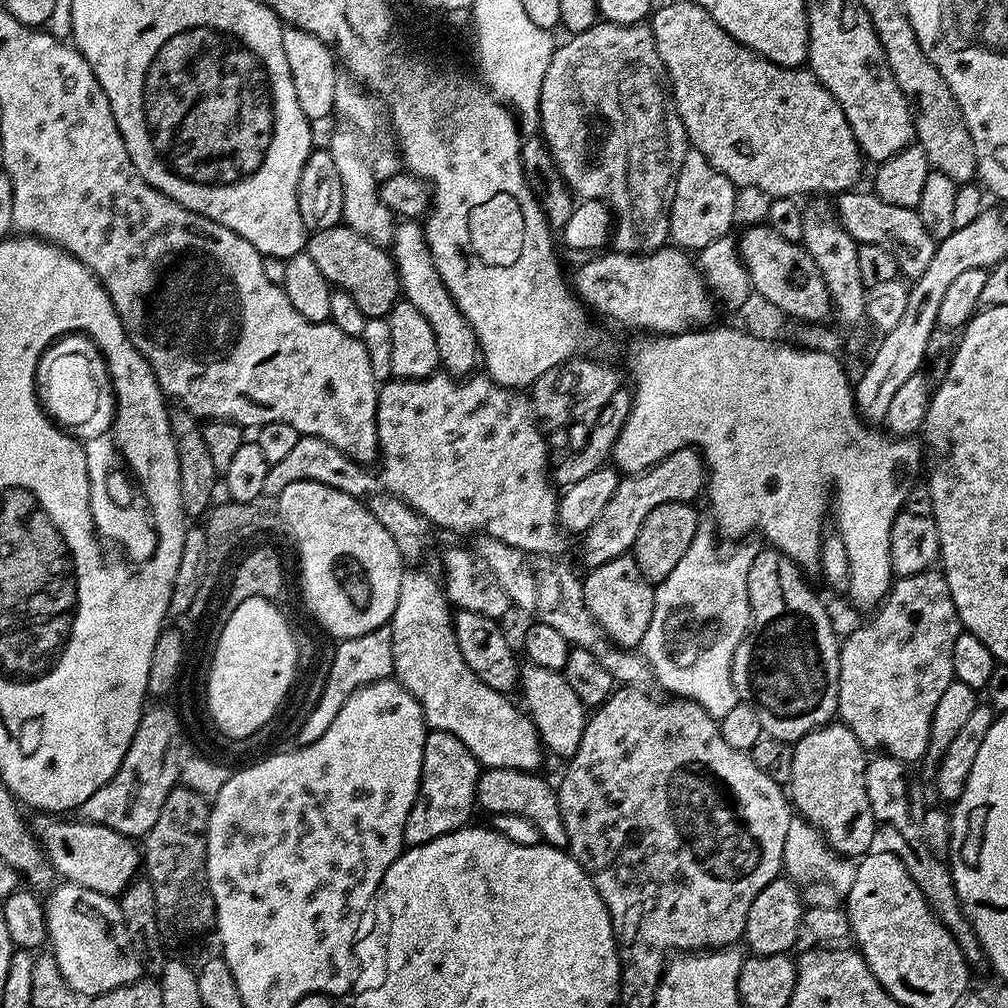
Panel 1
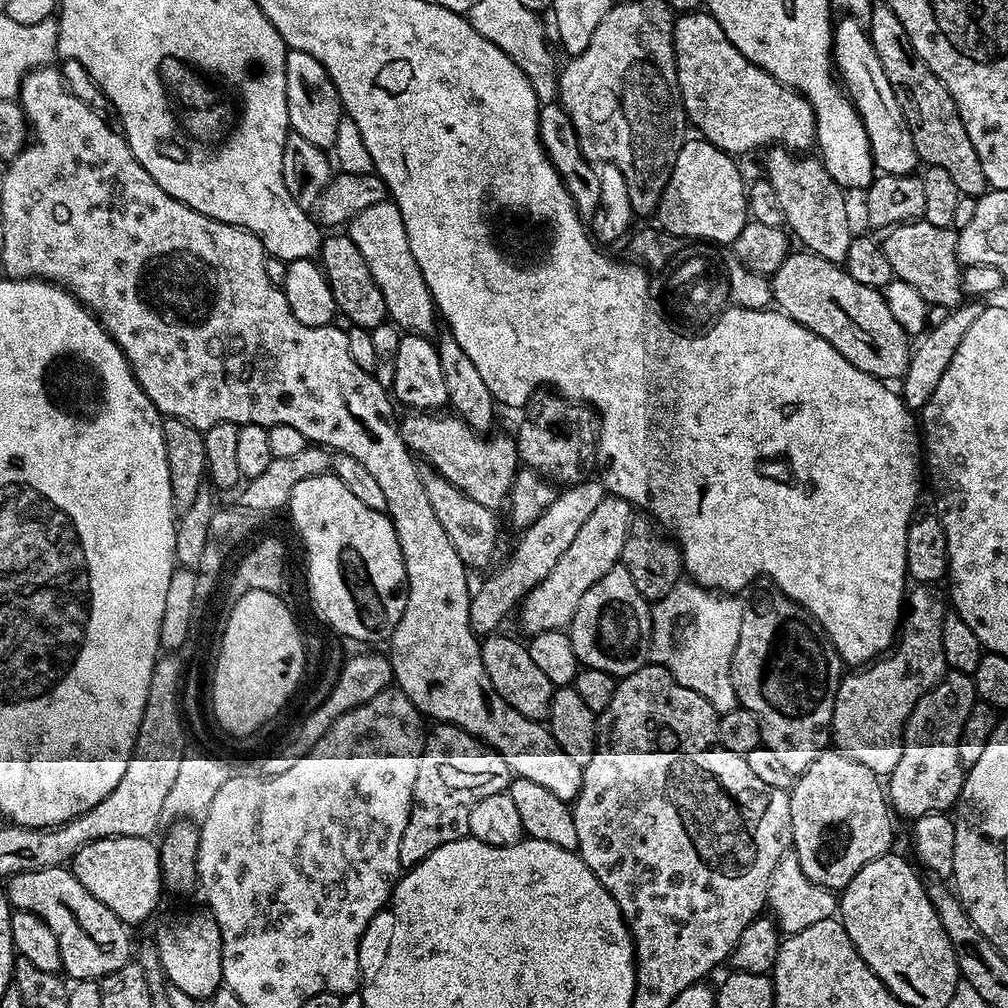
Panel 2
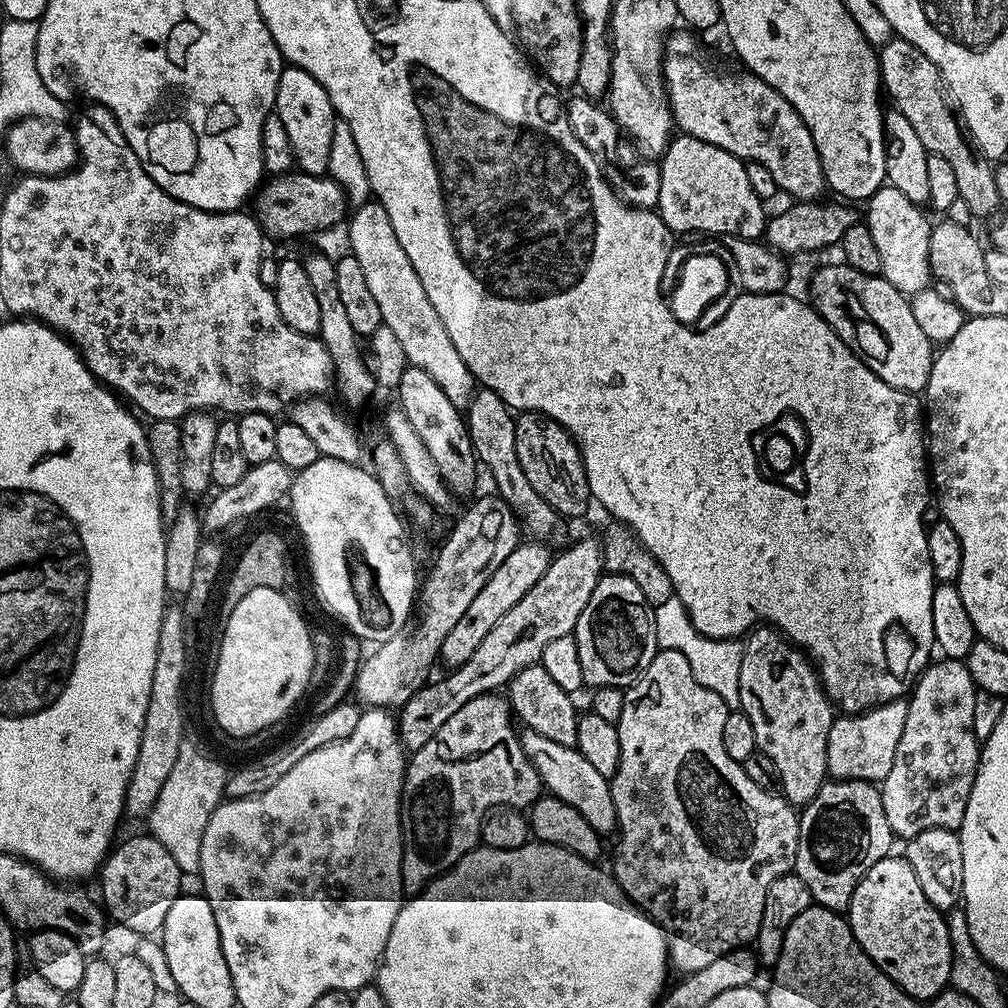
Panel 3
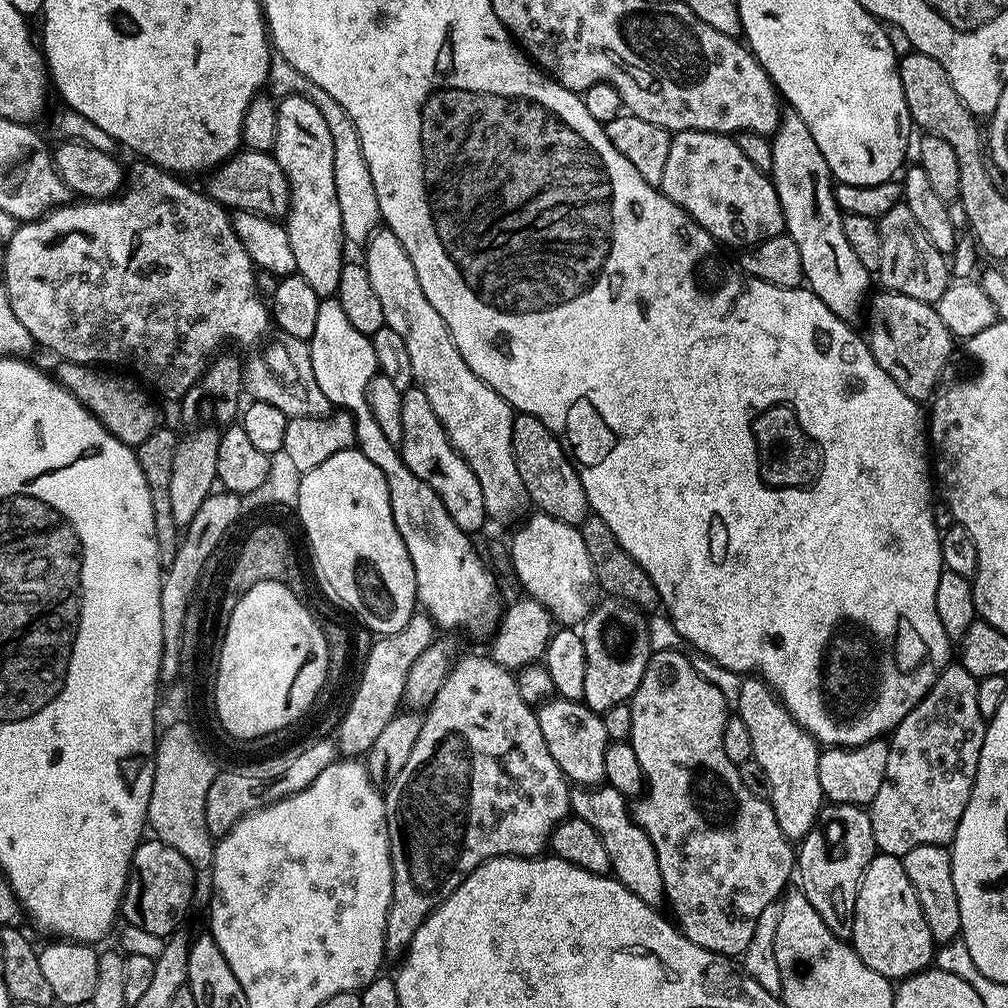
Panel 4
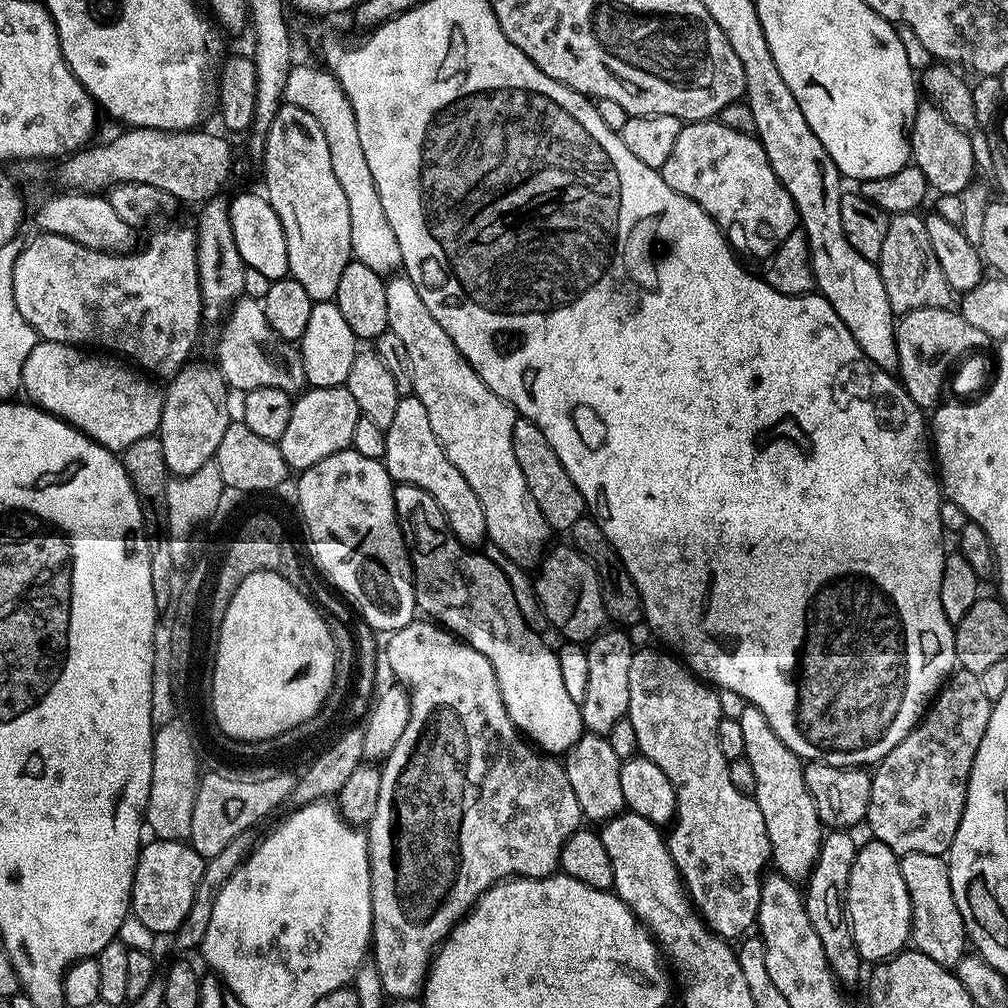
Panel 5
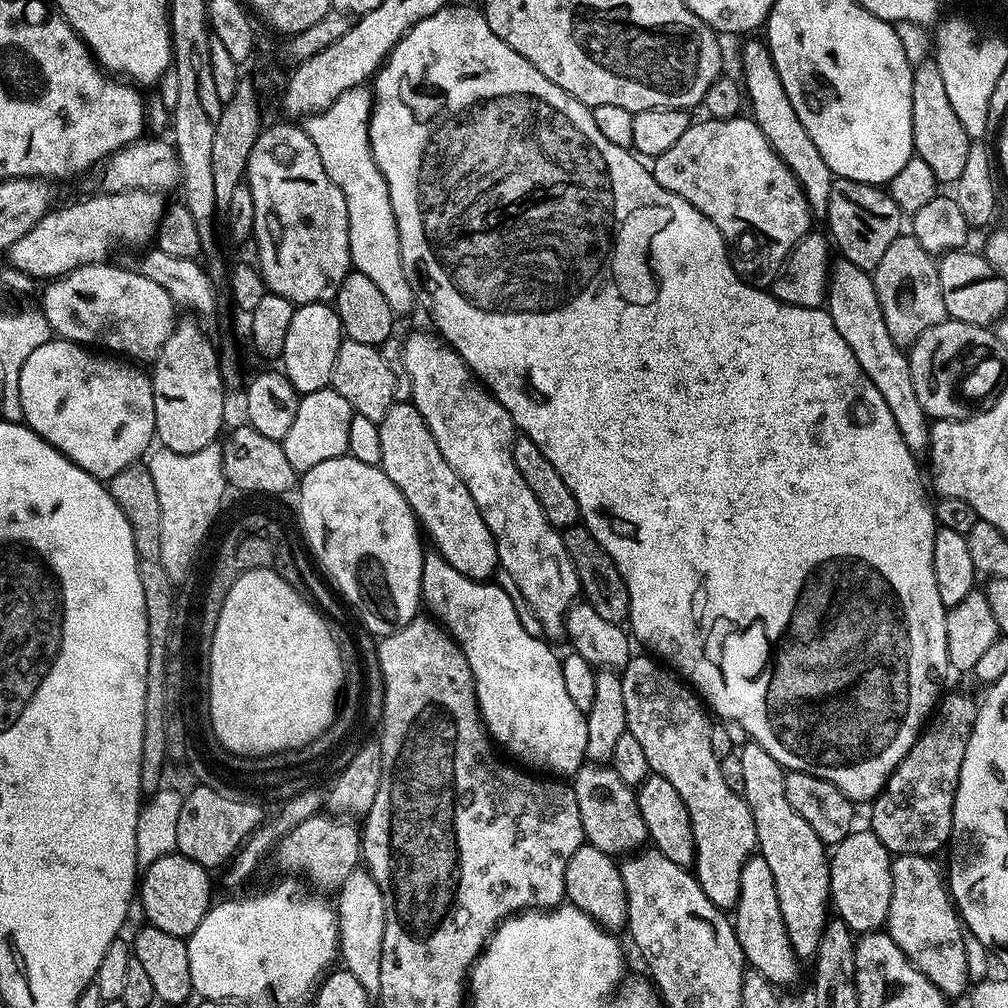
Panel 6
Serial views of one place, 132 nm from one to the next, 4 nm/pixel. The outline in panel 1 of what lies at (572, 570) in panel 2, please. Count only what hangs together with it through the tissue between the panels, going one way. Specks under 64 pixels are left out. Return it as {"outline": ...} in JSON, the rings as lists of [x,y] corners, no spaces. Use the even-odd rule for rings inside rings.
{"outline":[[[695,448],[674,450],[669,456],[662,458],[662,462],[641,472],[625,475],[618,482],[618,490],[614,490],[610,502],[606,502],[604,515],[599,516],[589,528],[583,529],[585,562],[588,566],[595,566],[631,553],[638,530],[646,514],[650,514],[654,506],[662,506],[662,502],[675,500],[695,501],[697,499],[695,496],[699,492],[701,495],[705,488],[704,457]]]}

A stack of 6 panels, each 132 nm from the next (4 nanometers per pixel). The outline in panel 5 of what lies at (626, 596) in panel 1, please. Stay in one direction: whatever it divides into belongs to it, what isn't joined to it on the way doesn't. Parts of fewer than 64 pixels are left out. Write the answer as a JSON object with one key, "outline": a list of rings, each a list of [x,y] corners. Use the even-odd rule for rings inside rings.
{"outline":[[[619,627],[610,628],[597,632],[587,645],[586,698],[582,698],[580,703],[585,729],[597,736],[607,736],[610,730],[614,730],[614,722],[625,719],[630,706],[630,662],[634,651],[632,637]]]}

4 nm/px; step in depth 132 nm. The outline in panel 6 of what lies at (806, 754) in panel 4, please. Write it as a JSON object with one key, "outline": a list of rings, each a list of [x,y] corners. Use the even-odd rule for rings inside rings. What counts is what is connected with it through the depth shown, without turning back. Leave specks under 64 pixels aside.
{"outline":[[[748,742],[745,748],[738,752],[743,765],[743,781],[745,790],[742,793],[748,803],[750,814],[754,818],[754,830],[759,855],[766,858],[766,863],[774,873],[774,890],[778,890],[778,906],[782,906],[782,918],[786,922],[786,928],[790,934],[790,942],[794,946],[797,956],[801,958],[815,957],[818,950],[820,936],[824,932],[824,926],[830,919],[830,863],[829,853],[825,844],[820,841],[818,834],[810,830],[810,822],[790,806],[790,798],[786,798],[786,786],[784,785],[785,769],[780,763],[755,742]]]}

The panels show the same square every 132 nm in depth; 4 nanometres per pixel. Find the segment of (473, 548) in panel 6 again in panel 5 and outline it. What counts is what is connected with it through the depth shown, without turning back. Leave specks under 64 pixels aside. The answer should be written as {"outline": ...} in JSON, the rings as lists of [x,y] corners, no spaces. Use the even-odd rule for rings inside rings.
{"outline":[[[415,394],[400,397],[394,419],[384,432],[382,463],[396,484],[409,484],[426,490],[426,494],[430,494],[430,498],[434,498],[434,502],[442,506],[454,534],[462,543],[469,546],[485,543],[488,531],[486,514],[482,514],[482,502],[478,502],[478,494],[470,490],[470,482],[466,482],[466,478],[458,474],[458,466],[454,466],[454,462],[446,458],[438,438],[434,438],[426,406],[422,406]]]}

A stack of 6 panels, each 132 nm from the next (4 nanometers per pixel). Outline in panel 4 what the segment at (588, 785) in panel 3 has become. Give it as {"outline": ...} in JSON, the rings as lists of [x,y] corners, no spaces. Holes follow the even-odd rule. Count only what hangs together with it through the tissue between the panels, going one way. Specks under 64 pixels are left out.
{"outline":[[[576,786],[569,791],[568,802],[571,815],[590,822],[598,830],[598,838],[606,842],[606,854],[612,863],[610,872],[615,879],[626,886],[642,902],[653,906],[665,903],[662,872],[658,870],[658,858],[654,846],[645,832],[636,825],[629,801],[618,790],[610,786]]]}

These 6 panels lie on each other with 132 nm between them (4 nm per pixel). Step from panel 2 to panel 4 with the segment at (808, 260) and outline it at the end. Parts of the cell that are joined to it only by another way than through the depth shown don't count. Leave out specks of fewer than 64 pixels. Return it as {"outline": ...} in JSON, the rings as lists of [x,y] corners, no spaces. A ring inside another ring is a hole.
{"outline":[[[880,290],[874,296],[866,304],[868,349],[874,354],[878,366],[882,366],[882,370],[886,370],[886,374],[898,382],[907,396],[917,402],[924,402],[924,399],[927,401],[937,391],[936,383],[952,356],[952,332],[943,324],[942,318],[931,304],[887,290]]]}

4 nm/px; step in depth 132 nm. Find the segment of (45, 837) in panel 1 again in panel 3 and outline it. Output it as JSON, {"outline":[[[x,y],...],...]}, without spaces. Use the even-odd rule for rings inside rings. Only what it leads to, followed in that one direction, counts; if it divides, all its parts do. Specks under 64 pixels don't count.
{"outline":[[[151,834],[132,836],[125,844],[119,844],[117,843],[109,851],[98,873],[100,892],[104,895],[104,900],[102,899],[103,907],[115,923],[128,926],[141,934],[159,933],[166,922],[166,914],[170,914],[170,906],[174,906],[174,898],[178,898],[182,894],[182,888],[180,888],[182,873],[180,868],[174,862],[174,858],[170,856],[170,850]]]}

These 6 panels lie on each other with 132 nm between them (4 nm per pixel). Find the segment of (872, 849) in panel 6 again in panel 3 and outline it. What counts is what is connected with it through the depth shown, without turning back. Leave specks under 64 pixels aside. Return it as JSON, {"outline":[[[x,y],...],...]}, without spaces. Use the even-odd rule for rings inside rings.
{"outline":[[[900,854],[884,856],[858,882],[854,890],[854,898],[850,898],[846,909],[846,919],[858,946],[882,974],[889,976],[905,994],[917,1002],[931,1002],[950,984],[952,969],[952,947],[945,913],[939,912],[922,894],[922,886],[918,883],[918,874],[910,866],[910,862]]]}

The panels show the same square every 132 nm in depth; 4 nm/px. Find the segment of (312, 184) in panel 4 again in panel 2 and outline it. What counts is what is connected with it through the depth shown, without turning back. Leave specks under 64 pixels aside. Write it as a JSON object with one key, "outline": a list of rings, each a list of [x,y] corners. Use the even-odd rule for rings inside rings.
{"outline":[[[289,51],[286,58],[286,106],[291,131],[302,134],[302,138],[314,142],[314,146],[319,148],[328,150],[333,147],[342,109],[338,90],[318,58],[305,52]]]}

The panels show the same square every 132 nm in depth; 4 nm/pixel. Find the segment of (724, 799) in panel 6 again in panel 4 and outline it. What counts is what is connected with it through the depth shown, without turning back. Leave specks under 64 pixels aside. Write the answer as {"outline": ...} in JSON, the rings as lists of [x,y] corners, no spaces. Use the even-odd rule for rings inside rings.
{"outline":[[[683,651],[653,652],[630,703],[634,714],[630,743],[634,754],[638,754],[646,785],[646,795],[635,801],[634,819],[654,846],[658,870],[662,872],[664,899],[667,907],[672,907],[671,919],[690,942],[723,956],[743,957],[758,914],[777,903],[789,887],[788,879],[793,879],[793,841],[782,834],[771,803],[752,794],[743,785],[737,764],[726,758],[722,730],[730,706],[722,690],[706,682]]]}

